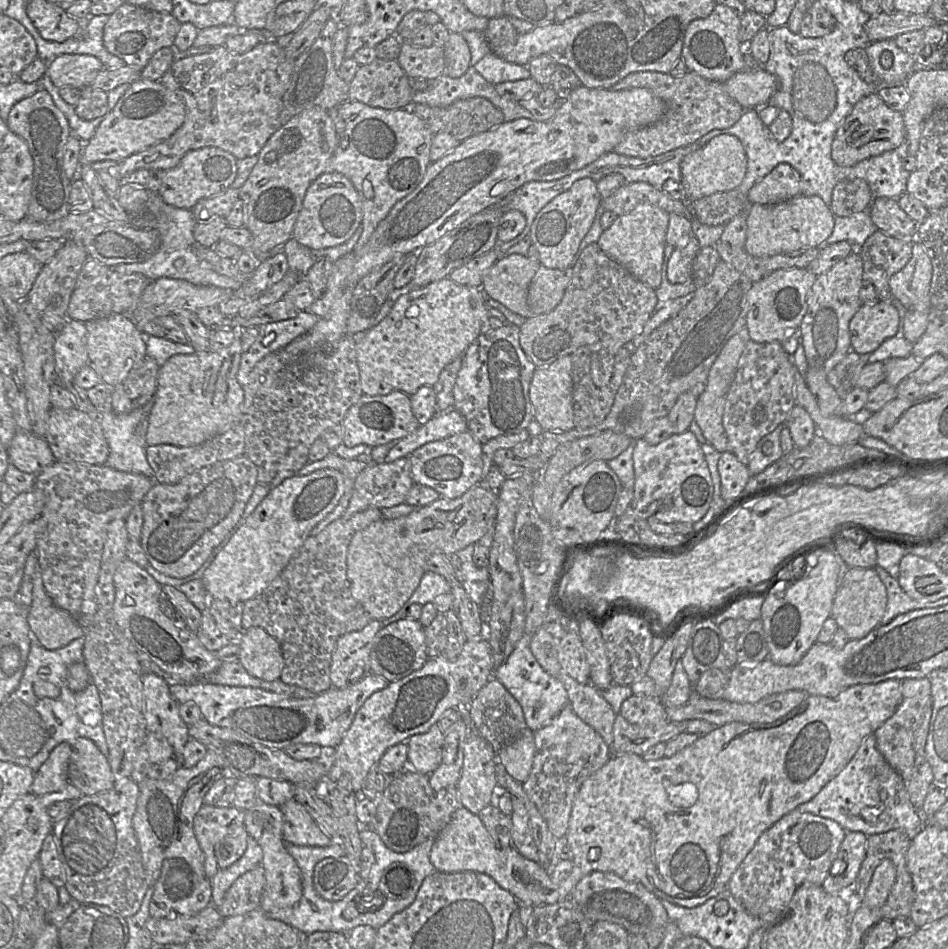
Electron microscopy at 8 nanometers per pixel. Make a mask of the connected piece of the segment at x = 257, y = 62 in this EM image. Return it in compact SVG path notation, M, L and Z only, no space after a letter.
M274 40L260 43L243 54L233 54L225 46L218 46L211 52L174 61L158 81L183 99L186 105L185 120L166 140L117 162L122 182L130 173L139 169L171 169L187 152L203 147L222 149L237 160L258 155L270 137L282 126L282 98L290 85L294 62Z

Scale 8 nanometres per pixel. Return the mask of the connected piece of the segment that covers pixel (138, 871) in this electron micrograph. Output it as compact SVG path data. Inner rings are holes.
M124 777L117 780L114 787L106 792L69 801L72 805L68 813L63 819L54 822L51 833L64 868L65 887L71 898L82 905L107 907L125 919L138 912L149 888L133 828L139 793L139 785L131 778Z

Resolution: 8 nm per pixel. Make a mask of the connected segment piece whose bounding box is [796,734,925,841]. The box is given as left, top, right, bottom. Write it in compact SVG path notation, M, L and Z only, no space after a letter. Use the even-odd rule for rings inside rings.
M874 734L863 740L857 752L838 775L796 810L831 819L846 832L860 831L867 836L900 829L909 834L911 841L925 826L924 821L919 818L918 810L910 801L902 777L878 750Z

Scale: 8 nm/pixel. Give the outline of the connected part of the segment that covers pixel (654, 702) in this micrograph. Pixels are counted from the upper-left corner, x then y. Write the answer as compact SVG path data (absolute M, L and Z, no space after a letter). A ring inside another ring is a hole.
M632 694L622 703L619 714L629 723L639 726L664 724L670 721L660 697Z

